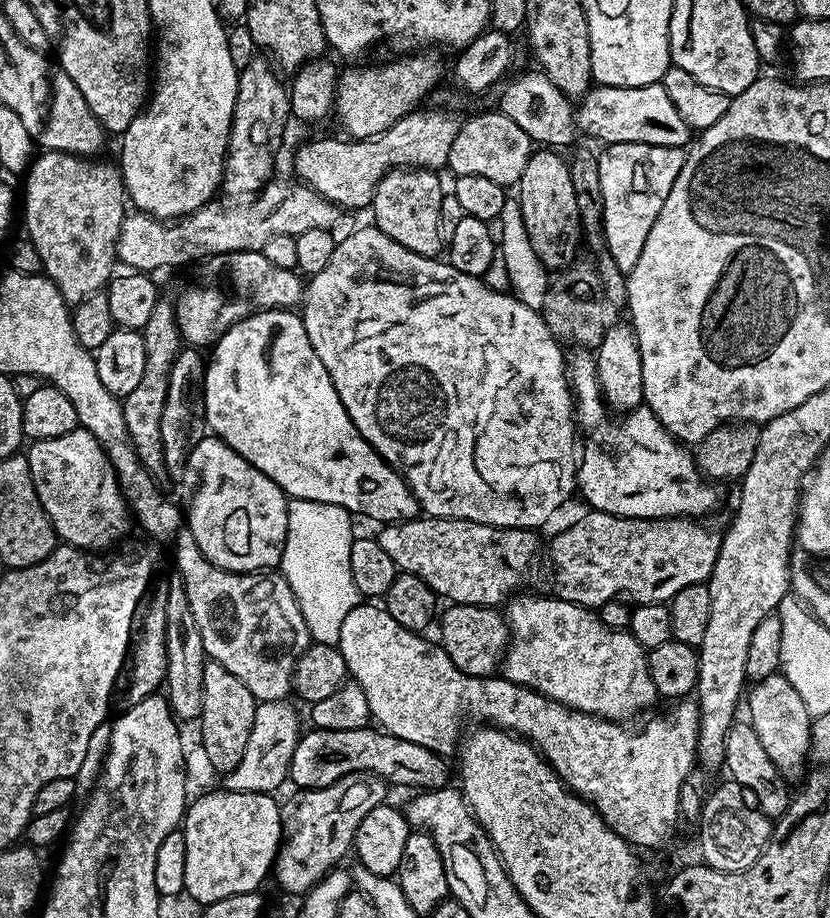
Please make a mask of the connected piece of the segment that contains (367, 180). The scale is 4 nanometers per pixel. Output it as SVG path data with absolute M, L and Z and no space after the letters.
M420 111L407 112L382 134L365 140L312 140L302 145L292 160L296 167L295 179L307 184L341 210L367 209L374 198L378 182L395 168L447 169L450 146L454 146L454 138L458 138L461 117L451 116L448 112Z

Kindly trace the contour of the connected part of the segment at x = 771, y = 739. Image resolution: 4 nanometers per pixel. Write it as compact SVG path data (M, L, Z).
M783 674L768 676L765 680L757 680L747 689L747 719L752 725L754 734L758 734L766 754L770 754L770 762L778 766L778 770L789 781L799 781L805 775L804 759L807 761L812 746L812 721L814 717L807 712L802 697Z

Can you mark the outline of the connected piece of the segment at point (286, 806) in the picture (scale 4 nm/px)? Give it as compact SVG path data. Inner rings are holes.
M371 774L349 776L325 788L293 791L293 796L282 804L282 843L280 851L276 853L274 880L276 876L277 882L288 892L307 894L325 874L341 863L340 859L347 852L349 855L353 851L356 831L362 818L366 818L370 810L374 810L389 799L388 791L390 791L388 781Z

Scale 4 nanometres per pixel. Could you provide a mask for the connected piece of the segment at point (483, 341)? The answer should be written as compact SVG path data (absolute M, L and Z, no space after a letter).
M369 226L369 228L360 228L357 232L350 233L345 240L341 239L336 245L330 262L326 262L326 267L318 270L318 274L310 277L302 297L302 315L304 317L304 325L306 326L306 334L310 338L310 346L314 346L318 358L322 358L322 366L326 366L326 370L334 382L334 390L338 390L338 398L342 398L342 406L346 406L346 414L350 414L354 426L360 431L362 438L366 438L366 442L370 442L372 449L389 466L396 469L404 477L405 482L408 484L408 489L415 494L416 501L420 503L421 509L427 515L441 516L444 519L468 519L470 522L489 524L492 527L516 527L540 530L543 524L571 498L572 492L574 496L574 493L577 491L578 425L574 419L574 397L568 383L568 374L566 371L566 352L560 341L550 334L544 317L540 315L537 309L526 306L521 300L516 299L515 295L509 294L507 291L499 292L498 290L488 288L481 277L462 274L462 270L454 270L454 266L445 262L443 259L414 254L410 250L406 250L406 246L398 246L398 242L394 242L394 238L387 236L382 229Z

